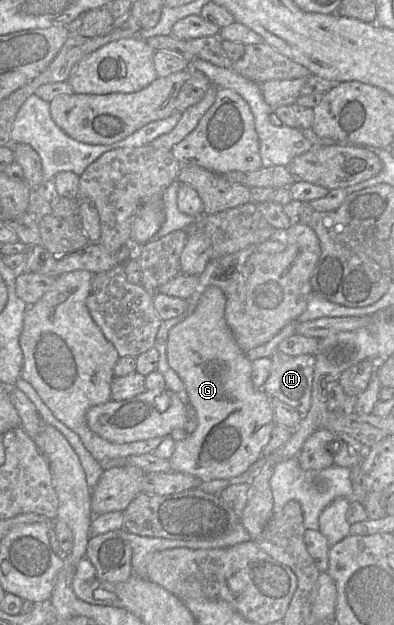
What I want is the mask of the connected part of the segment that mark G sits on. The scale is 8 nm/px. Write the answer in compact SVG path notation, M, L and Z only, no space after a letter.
M209 286L199 299L198 305L194 312L183 322L175 325L169 330L167 339L167 360L170 367L178 374L184 384L184 398L186 402L192 405L197 413L197 427L193 433L185 439L176 443L175 451L170 460L172 471L186 473L199 478L202 482L208 482L216 479L229 480L246 473L262 456L263 448L268 444L273 428L276 426L274 413L271 405L271 398L263 389L255 388L252 379L252 362L247 358L245 352L239 347L230 328L225 320L226 296L222 289L217 286Z

